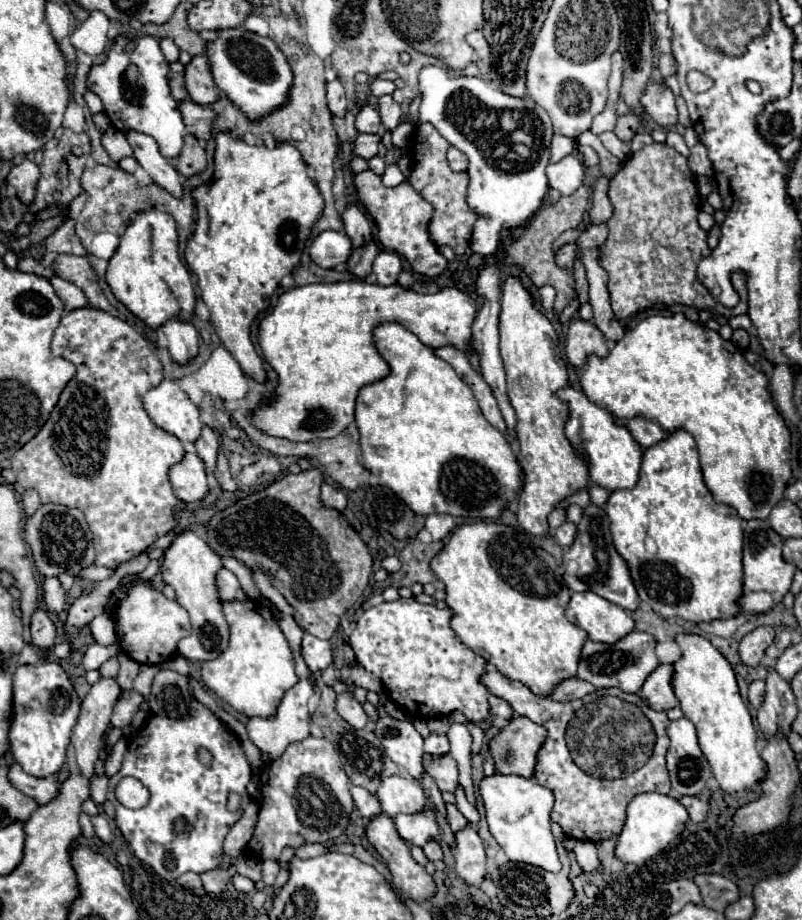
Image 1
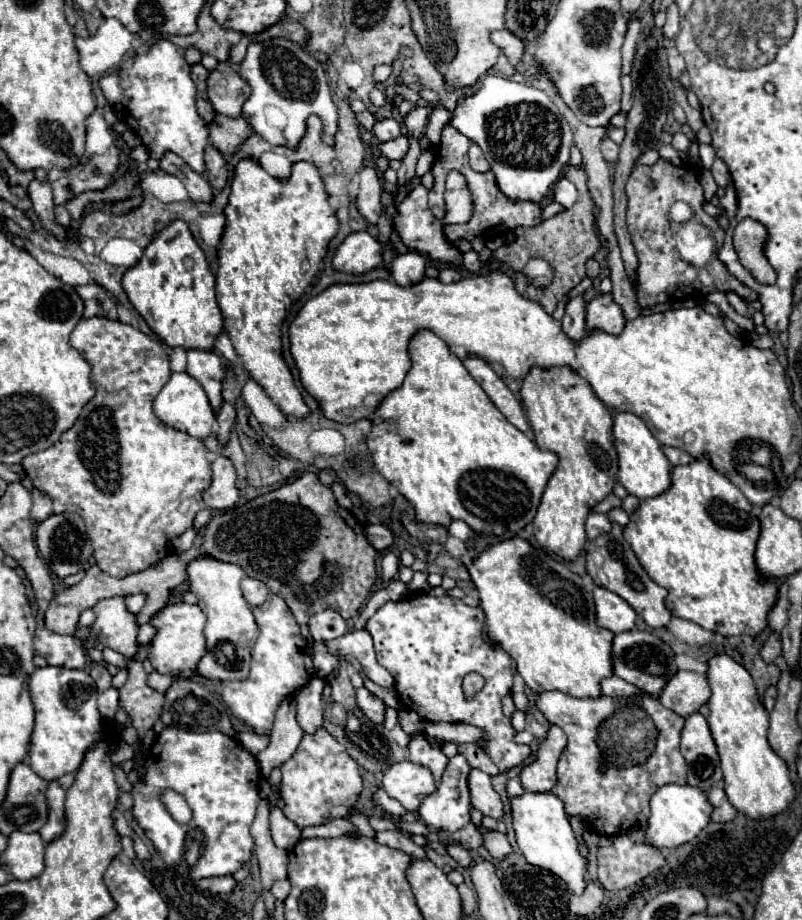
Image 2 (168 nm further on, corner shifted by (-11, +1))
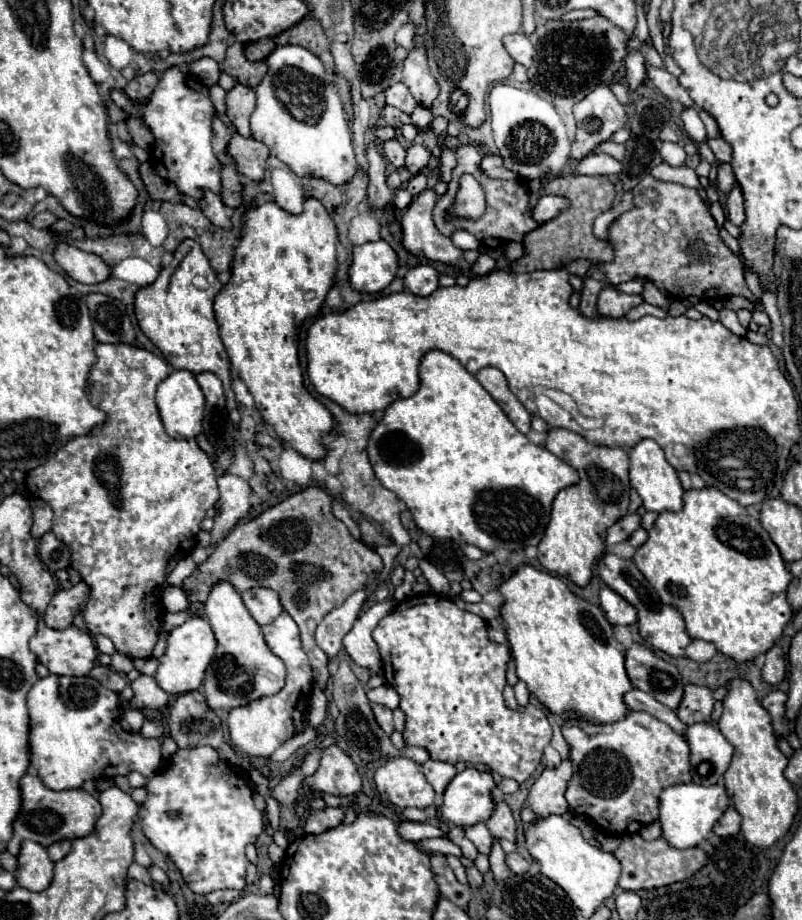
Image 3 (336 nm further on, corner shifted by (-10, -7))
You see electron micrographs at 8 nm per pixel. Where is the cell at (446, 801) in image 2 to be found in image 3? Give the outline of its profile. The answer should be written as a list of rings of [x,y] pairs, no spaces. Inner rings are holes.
[[[475,768],[463,770],[447,786],[447,792],[443,796],[443,806],[439,808],[441,818],[447,822],[453,822],[457,826],[471,826],[477,822],[487,822],[495,810],[495,800],[493,800],[495,788],[497,788],[497,784],[489,772],[479,772]]]

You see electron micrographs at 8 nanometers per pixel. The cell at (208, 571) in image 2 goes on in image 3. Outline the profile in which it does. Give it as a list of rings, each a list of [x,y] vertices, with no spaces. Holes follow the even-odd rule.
[[[219,582],[213,586],[205,602],[205,616],[209,618],[209,624],[217,636],[217,652],[203,680],[203,690],[209,708],[231,710],[231,708],[247,706],[249,700],[273,696],[285,686],[287,668],[283,660],[271,652],[271,648],[263,638],[261,626],[253,620],[239,592],[235,592],[231,584]]]

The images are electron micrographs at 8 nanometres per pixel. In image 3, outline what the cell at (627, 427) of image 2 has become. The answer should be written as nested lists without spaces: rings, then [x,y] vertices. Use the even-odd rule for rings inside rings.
[[[641,440],[635,448],[629,450],[629,460],[631,460],[631,468],[629,468],[629,478],[631,478],[631,486],[639,492],[643,506],[649,512],[679,512],[683,508],[683,486],[679,482],[679,474],[677,470],[673,470],[671,464],[667,464],[663,450],[659,448],[659,444],[655,444],[653,440]]]

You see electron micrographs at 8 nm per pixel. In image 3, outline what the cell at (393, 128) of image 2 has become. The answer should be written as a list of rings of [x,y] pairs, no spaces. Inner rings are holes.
[[[397,140],[383,142],[383,152],[385,152],[387,160],[389,160],[395,168],[403,168],[403,166],[405,166],[405,148],[403,148]]]

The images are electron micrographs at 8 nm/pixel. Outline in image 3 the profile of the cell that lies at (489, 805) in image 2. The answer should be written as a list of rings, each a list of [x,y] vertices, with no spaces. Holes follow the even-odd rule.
[[[499,802],[493,816],[485,822],[487,828],[495,838],[507,838],[509,842],[515,842],[515,832],[517,832],[517,822],[513,818],[511,808],[505,802]]]

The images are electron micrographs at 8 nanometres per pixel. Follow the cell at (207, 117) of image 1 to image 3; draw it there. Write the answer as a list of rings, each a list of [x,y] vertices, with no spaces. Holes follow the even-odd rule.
[[[233,134],[229,152],[235,158],[237,170],[247,176],[253,182],[261,182],[265,176],[265,162],[269,158],[269,148],[255,140],[255,138],[243,138],[239,134]]]

